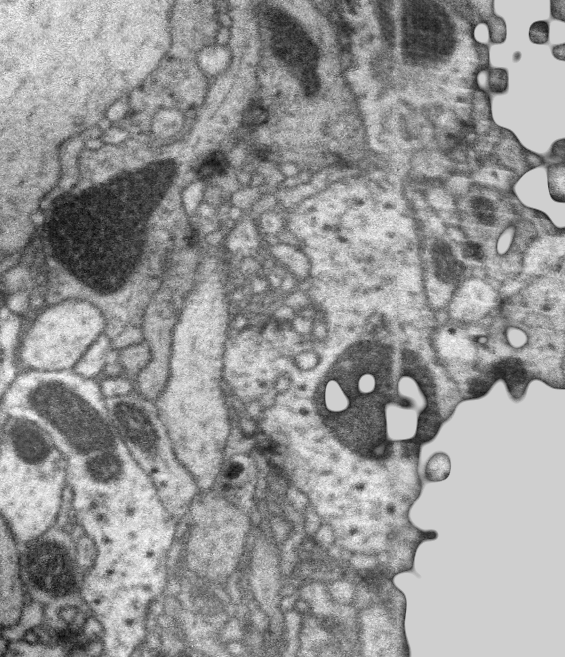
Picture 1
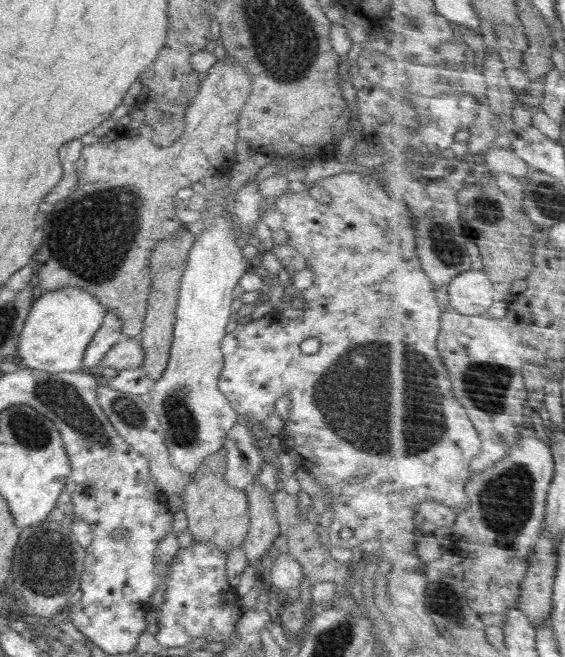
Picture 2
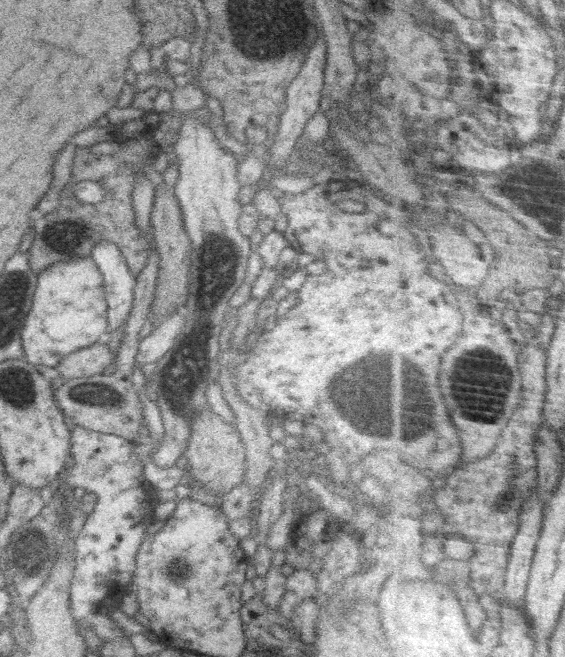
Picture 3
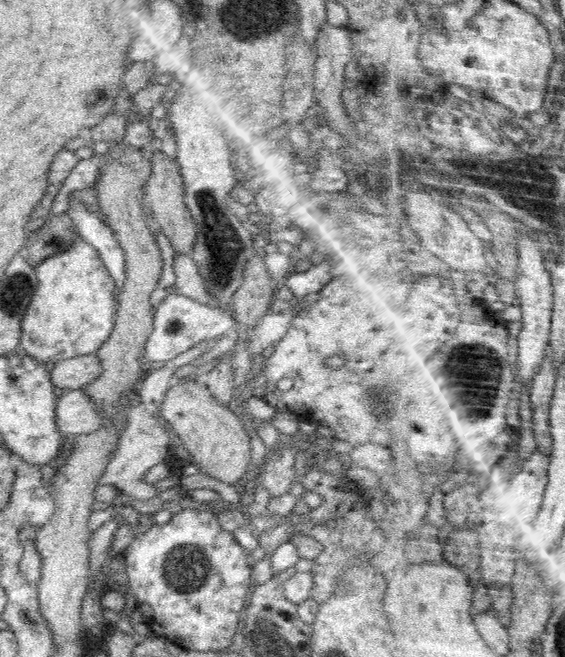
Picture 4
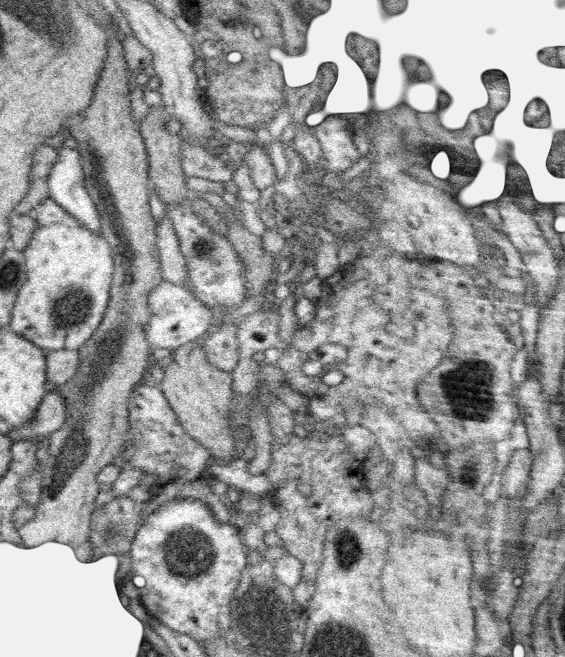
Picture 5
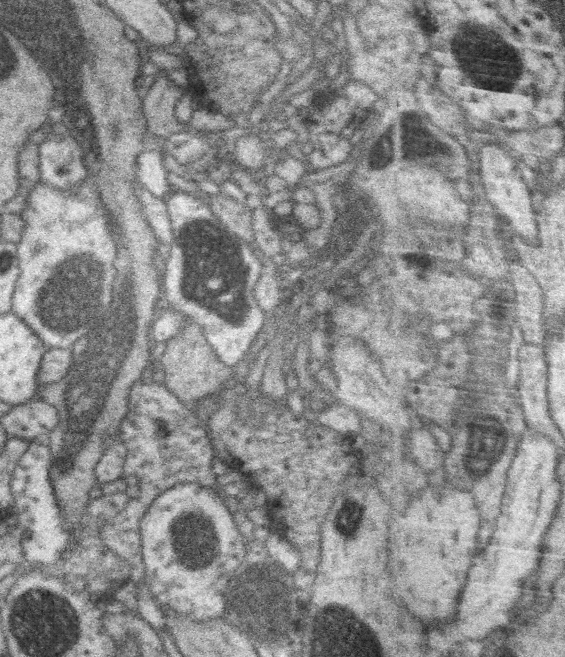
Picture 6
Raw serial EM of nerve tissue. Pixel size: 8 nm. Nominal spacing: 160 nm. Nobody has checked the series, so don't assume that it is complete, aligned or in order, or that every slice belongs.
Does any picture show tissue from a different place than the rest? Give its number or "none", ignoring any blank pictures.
none

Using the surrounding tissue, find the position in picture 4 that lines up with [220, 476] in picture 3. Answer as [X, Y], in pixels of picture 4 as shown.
[224, 482]

